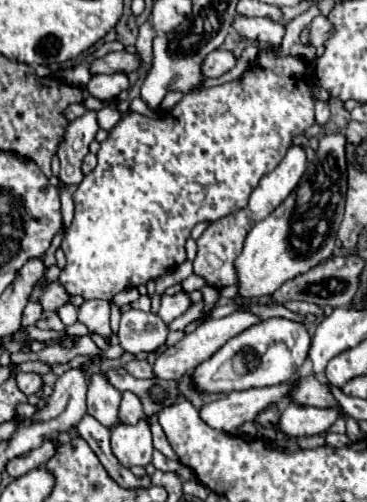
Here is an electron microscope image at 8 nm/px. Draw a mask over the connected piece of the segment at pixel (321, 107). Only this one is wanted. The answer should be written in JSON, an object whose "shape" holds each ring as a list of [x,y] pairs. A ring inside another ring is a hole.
{"shape":[[[317,101],[315,103],[315,123],[317,125],[325,125],[327,121],[329,121],[329,107],[327,107],[327,103],[325,101]]]}

